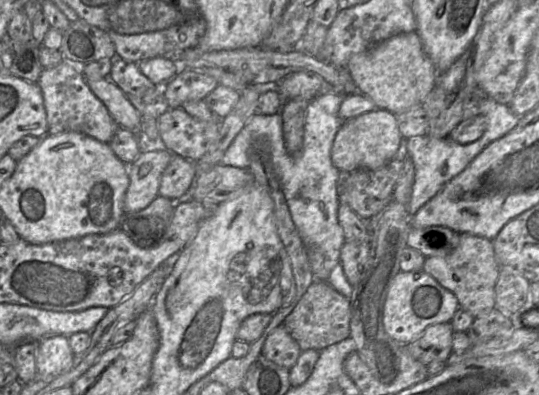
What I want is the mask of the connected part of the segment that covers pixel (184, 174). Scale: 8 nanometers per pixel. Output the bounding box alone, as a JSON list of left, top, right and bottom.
[159,154,196,201]

